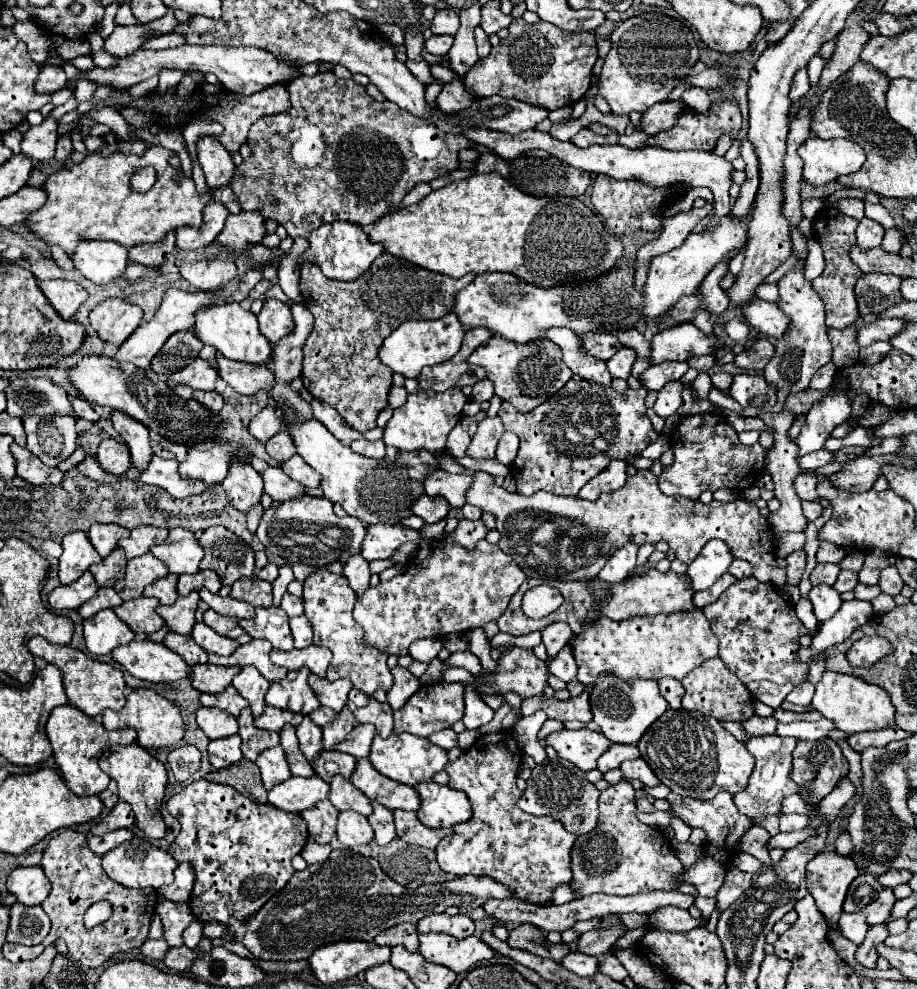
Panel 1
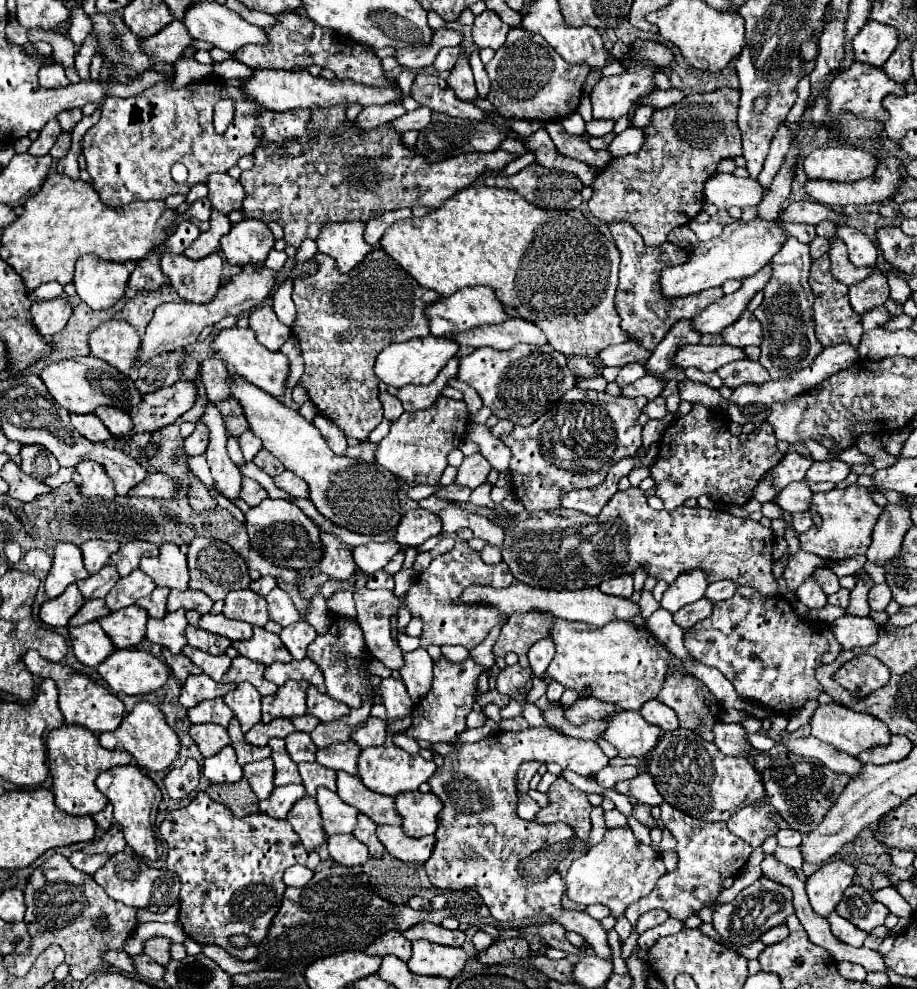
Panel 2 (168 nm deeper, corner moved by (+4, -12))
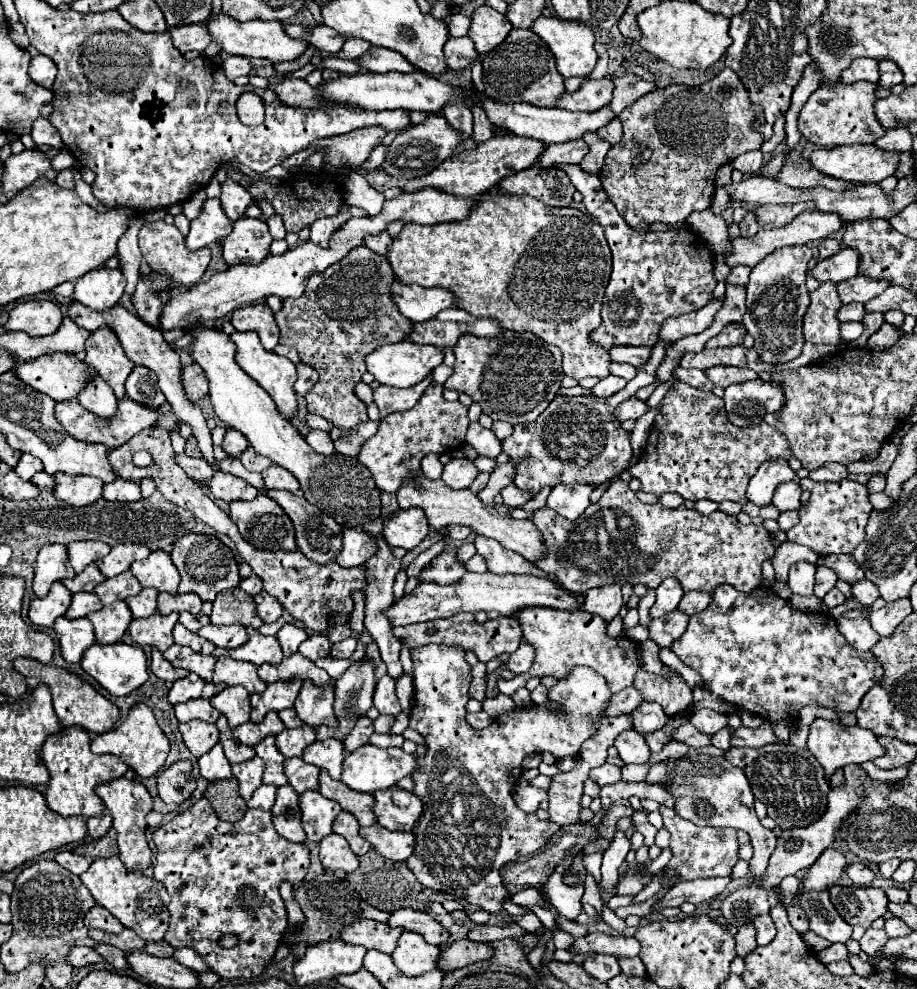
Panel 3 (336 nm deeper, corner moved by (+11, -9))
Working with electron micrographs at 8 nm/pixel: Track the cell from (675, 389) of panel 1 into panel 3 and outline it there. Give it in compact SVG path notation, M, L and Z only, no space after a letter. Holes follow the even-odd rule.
M632 397L632 399L628 399L628 401L624 401L622 405L616 407L616 417L618 417L620 421L638 419L638 417L642 417L646 411L650 411L648 403L646 403L646 401L640 401L640 399L636 399L636 397Z

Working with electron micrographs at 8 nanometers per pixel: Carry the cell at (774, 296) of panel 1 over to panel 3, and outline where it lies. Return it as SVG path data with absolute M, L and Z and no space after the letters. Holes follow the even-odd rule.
M746 266L733 267L727 276L726 282L732 285L746 287L749 281L751 268Z

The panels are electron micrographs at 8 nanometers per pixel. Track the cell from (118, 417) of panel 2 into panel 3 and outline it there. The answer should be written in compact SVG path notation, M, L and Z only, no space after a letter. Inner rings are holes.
M96 377L96 381L92 381L92 385L88 385L88 389L82 389L78 401L84 409L88 409L94 415L104 417L104 419L114 417L118 411L118 399L116 399L112 387L102 377Z

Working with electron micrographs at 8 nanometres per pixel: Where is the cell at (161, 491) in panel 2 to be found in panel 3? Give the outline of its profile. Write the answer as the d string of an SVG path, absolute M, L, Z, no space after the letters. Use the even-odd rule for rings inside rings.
M112 481L104 485L104 499L108 501L140 501L140 483L138 481Z

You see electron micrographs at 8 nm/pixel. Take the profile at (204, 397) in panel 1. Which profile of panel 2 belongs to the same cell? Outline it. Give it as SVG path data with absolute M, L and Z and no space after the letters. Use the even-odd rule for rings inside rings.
M197 422L195 432L185 440L185 446L183 446L183 448L185 448L187 454L191 454L191 456L199 456L199 454L205 452L205 448L207 448L207 440L209 440L209 436L207 436L207 428L203 428L203 424Z

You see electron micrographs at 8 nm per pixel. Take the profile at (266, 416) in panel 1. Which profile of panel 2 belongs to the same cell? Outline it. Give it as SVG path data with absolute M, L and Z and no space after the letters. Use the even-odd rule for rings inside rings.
M247 430L247 432L243 432L243 434L239 436L239 446L241 446L243 458L249 462L249 460L253 460L255 454L261 450L261 440L259 440L251 430Z

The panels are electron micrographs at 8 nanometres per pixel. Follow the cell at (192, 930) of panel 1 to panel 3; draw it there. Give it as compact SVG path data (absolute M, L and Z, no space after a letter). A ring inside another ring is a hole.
M164 939L162 941L150 941L146 945L146 953L156 955L156 957L172 957L174 955L174 947L170 947Z

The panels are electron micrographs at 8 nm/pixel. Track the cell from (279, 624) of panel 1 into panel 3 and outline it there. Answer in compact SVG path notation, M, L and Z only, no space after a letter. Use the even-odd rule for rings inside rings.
M246 627L246 631L248 631L250 639L240 647L230 649L230 657L250 661L254 665L262 665L262 663L280 665L282 663L284 655L282 655L282 649L280 649L280 643L276 637L266 637L254 627Z

